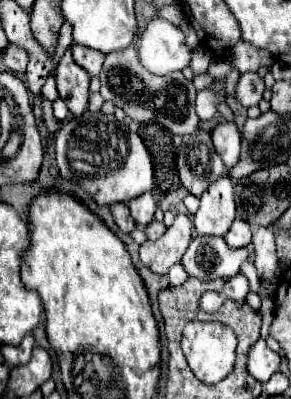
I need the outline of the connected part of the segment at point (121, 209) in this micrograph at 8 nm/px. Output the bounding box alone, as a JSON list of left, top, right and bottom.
[111,203,135,233]

